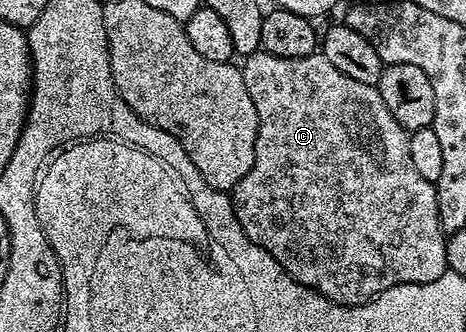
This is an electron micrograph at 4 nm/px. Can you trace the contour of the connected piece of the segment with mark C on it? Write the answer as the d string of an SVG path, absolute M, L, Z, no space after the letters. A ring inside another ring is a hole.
M259 49L253 54L244 55L240 67L243 84L247 84L247 92L251 92L251 104L255 104L257 139L255 164L251 164L251 172L247 172L247 176L243 176L239 184L235 184L231 197L235 216L239 224L243 224L243 232L247 232L249 239L266 250L299 284L328 298L330 302L338 302L341 306L361 306L399 284L427 284L431 280L439 280L439 276L443 276L447 269L447 235L439 224L437 187L434 183L423 180L423 176L419 176L419 171L411 165L409 134L399 124L399 120L391 116L377 87L359 84L359 80L343 76L343 72L339 72L339 68L335 68L335 64L331 64L331 60L327 60L320 52L302 58L280 58Z

